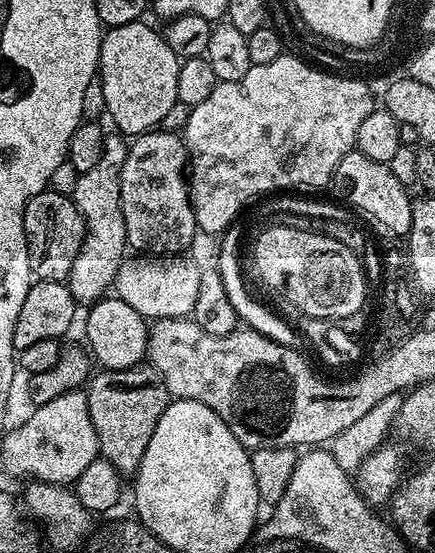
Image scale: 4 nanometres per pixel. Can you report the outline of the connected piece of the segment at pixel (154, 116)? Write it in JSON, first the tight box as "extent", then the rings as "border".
{"extent":[97,21,180,136],"border":[[[146,21],[130,22],[120,26],[110,27],[103,35],[101,52],[99,53],[99,69],[97,81],[103,85],[105,92],[105,114],[115,121],[114,129],[124,135],[138,136],[149,130],[156,129],[167,118],[167,113],[177,106],[177,72],[179,71],[180,58],[175,55],[173,48],[169,48],[166,37],[159,34],[151,26],[146,26]]]}

